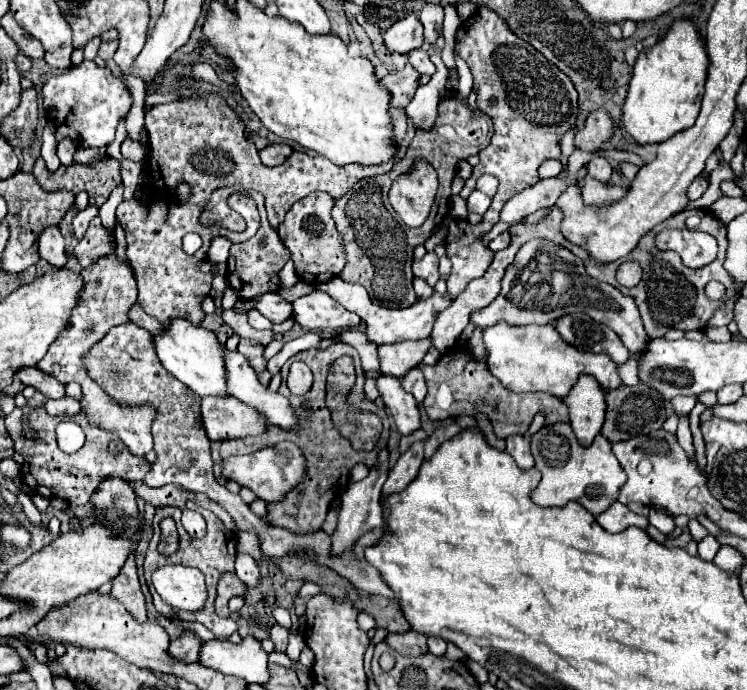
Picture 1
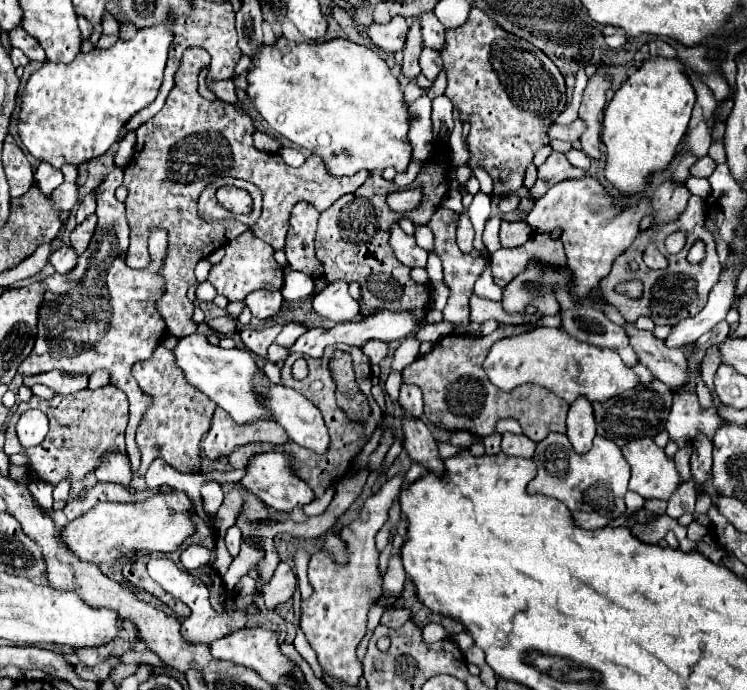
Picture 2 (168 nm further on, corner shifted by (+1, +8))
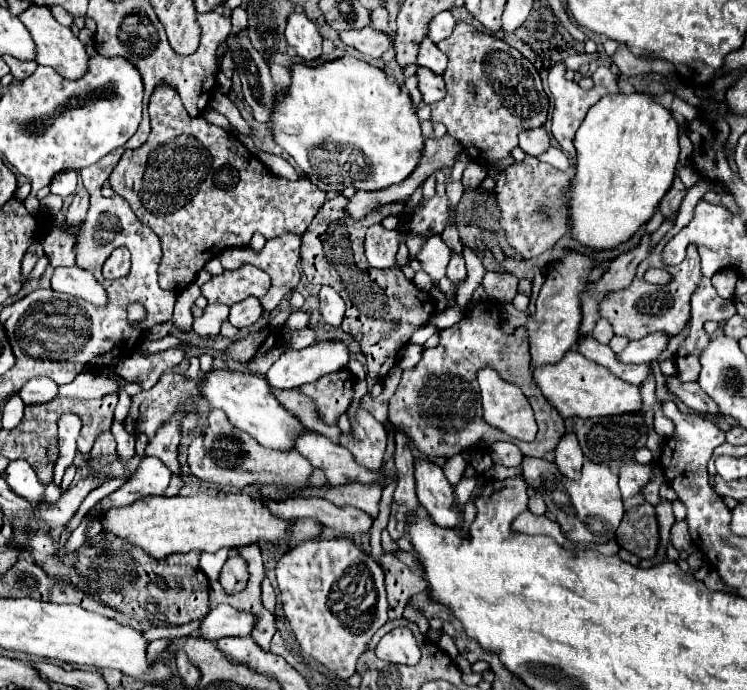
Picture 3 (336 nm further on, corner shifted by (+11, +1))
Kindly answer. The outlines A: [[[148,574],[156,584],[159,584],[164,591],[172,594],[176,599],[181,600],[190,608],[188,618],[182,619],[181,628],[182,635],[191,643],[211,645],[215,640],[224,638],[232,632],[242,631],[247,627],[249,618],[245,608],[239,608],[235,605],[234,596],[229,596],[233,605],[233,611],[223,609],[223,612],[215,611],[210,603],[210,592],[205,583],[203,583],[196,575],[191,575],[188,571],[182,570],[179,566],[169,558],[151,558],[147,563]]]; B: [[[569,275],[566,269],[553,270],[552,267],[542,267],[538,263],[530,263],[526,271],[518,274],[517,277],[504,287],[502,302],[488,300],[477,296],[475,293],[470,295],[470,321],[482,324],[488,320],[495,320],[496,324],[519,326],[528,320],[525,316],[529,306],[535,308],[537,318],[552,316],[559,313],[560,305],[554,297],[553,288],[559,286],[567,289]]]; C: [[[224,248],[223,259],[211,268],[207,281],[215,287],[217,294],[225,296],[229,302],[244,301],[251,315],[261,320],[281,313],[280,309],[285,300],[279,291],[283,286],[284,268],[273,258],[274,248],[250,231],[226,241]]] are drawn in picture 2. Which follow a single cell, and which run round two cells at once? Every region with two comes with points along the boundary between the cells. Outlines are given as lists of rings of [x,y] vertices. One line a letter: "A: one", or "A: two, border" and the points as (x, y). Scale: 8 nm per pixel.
A: one
B: two, border (502, 302), (501, 304), (509, 312), (517, 312), (524, 315)
C: two, border (278, 291), (263, 288), (253, 289), (244, 298), (244, 301)

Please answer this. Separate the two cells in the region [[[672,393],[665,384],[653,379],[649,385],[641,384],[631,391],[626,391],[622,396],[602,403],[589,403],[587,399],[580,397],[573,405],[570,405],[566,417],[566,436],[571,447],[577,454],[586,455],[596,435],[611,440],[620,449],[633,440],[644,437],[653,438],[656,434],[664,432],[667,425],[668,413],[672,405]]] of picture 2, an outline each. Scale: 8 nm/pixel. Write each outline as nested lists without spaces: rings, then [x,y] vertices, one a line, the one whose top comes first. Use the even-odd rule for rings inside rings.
[[[653,379],[649,385],[641,384],[631,391],[626,391],[622,396],[602,403],[591,403],[596,422],[596,435],[611,440],[622,449],[623,445],[631,443],[633,440],[644,437],[653,438],[656,434],[664,432],[668,413],[671,410],[672,393],[665,384]]]
[[[580,397],[570,405],[566,417],[566,436],[573,450],[586,455],[596,437],[596,422],[591,403]]]

